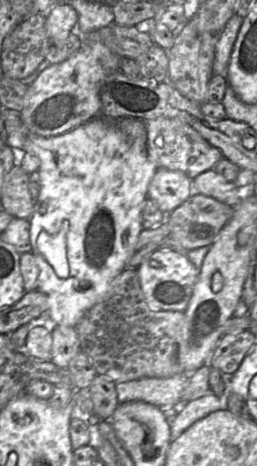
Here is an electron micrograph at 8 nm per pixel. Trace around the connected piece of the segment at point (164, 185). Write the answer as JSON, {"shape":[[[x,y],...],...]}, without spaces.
{"shape":[[[158,169],[147,195],[166,214],[182,205],[193,194],[192,179],[178,170]]]}

